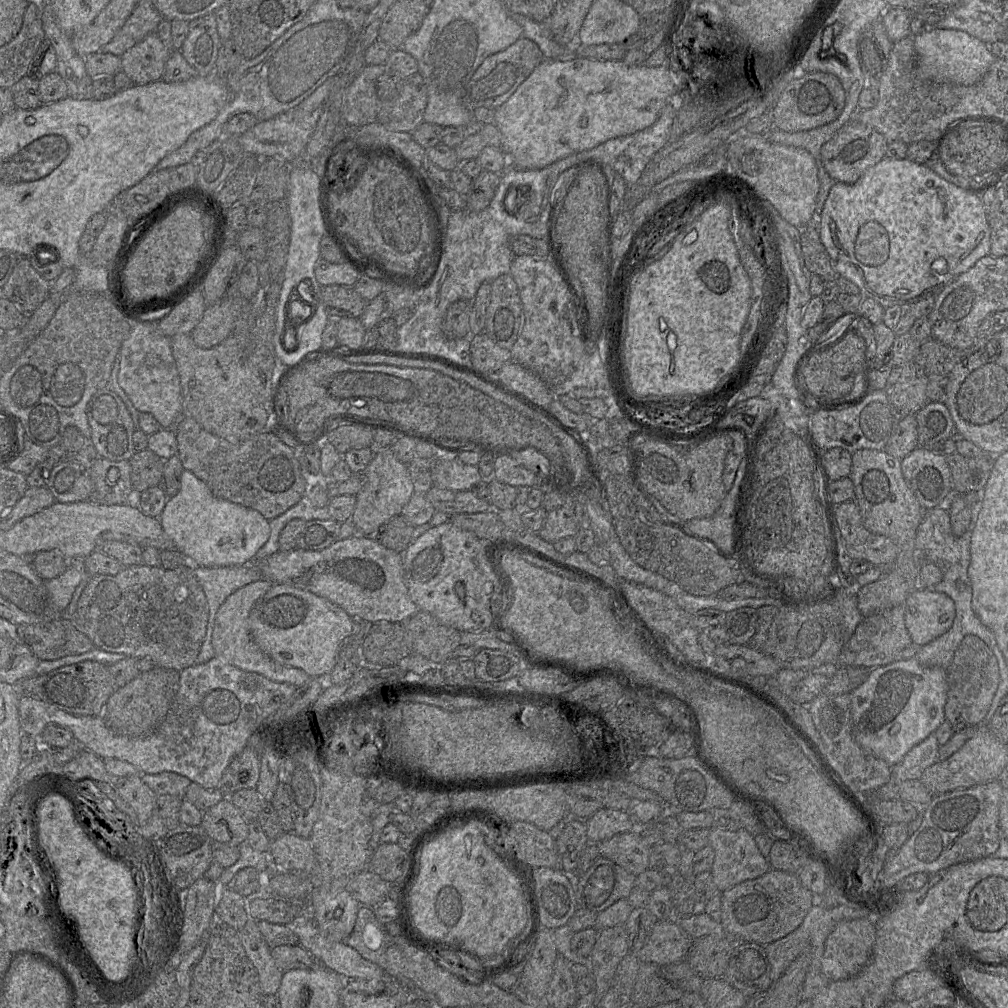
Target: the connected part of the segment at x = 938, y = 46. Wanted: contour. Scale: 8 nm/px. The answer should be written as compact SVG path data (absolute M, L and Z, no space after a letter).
M932 27L930 30L914 36L914 49L918 77L964 86L978 82L996 59L986 43L967 32L953 29Z

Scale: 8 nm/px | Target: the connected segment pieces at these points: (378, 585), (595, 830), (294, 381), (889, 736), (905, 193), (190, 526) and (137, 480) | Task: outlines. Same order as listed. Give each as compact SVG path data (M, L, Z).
M355 534L319 551L294 548L278 551L255 562L263 579L310 591L341 607L353 620L369 624L402 622L419 611L404 578L402 554L386 548L375 538Z
M603 807L586 819L588 840L600 843L612 836L636 829L627 811Z
M324 357L317 361L310 362L304 365L299 370L292 373L288 377L285 386L287 392L287 402L286 402L286 419L283 421L286 425L295 429L302 435L315 432L321 426L322 422L326 417L332 414L345 413L357 417L367 417L367 418L387 421L391 424L398 425L404 429L411 430L418 433L423 433L446 441L468 440L467 442L478 443L485 447L490 447L490 448L501 448L505 450L512 450L515 448L527 448L532 451L542 452L549 459L551 463L551 475L552 474L555 475L556 478L558 478L563 483L567 484L569 487L578 490L578 486L586 486L586 484L589 481L593 481L593 480L599 485L602 485L602 475L601 475L601 479L597 477L597 473L600 474L600 472L594 466L591 458L588 458L586 456L584 452L584 448L568 432L557 428L540 414L539 416L530 416L528 414L524 414L523 412L517 412L512 408L508 407L507 405L505 405L504 403L497 401L492 397L471 388L466 383L461 382L458 379L445 376L435 370L412 368L412 367L400 367L400 366L386 365L386 364L351 363L350 361L341 360L335 357Z
M915 658L870 669L867 680L850 693L855 741L867 753L894 766L946 720L947 692L945 671L924 667Z
M884 157L868 168L854 183L835 182L825 200L820 224L820 240L824 245L832 268L838 277L844 277L860 289L863 297L870 297L882 307L910 306L923 298L936 296L953 279L966 272L981 258L990 254L990 226L984 210L981 195L970 189L960 188L935 173L926 164L915 163L907 158L896 160Z
M183 469L180 489L175 496L168 497L159 516L159 522L173 541L176 550L190 563L199 567L241 566L254 561L257 551L266 543L270 535L269 521L258 511L213 495L209 487L189 470Z
M146 448L135 452L128 461L131 466L131 484L134 492L162 485L164 460L154 452Z

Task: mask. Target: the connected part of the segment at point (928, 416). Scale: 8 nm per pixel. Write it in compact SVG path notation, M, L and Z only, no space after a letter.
M927 402L915 417L918 447L929 450L930 445L937 441L958 437L955 423L944 402Z

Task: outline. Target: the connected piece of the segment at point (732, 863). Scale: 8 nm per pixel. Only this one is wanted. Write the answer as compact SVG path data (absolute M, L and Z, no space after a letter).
M712 827L709 829L708 845L712 847L714 852L710 873L719 892L745 880L762 876L770 870L770 864L759 851L753 836L744 829L726 831Z

